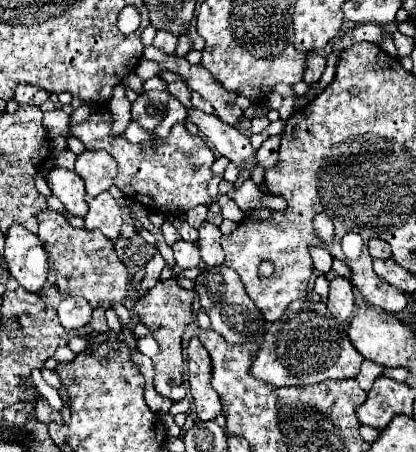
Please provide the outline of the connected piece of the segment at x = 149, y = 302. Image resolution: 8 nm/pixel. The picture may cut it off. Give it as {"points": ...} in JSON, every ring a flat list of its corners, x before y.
{"points":[[161,280,157,282,143,298,139,298,133,306,133,314,149,328,151,336,157,340,159,344,159,352,153,358,153,368,155,368,155,378,153,378,153,386,155,390,169,398,169,400,181,400,187,392,185,392,185,384,183,384,183,356,181,356,181,338,185,328,193,322,191,316,191,302,193,302,193,292,191,290,183,290,177,286,177,280]]}

